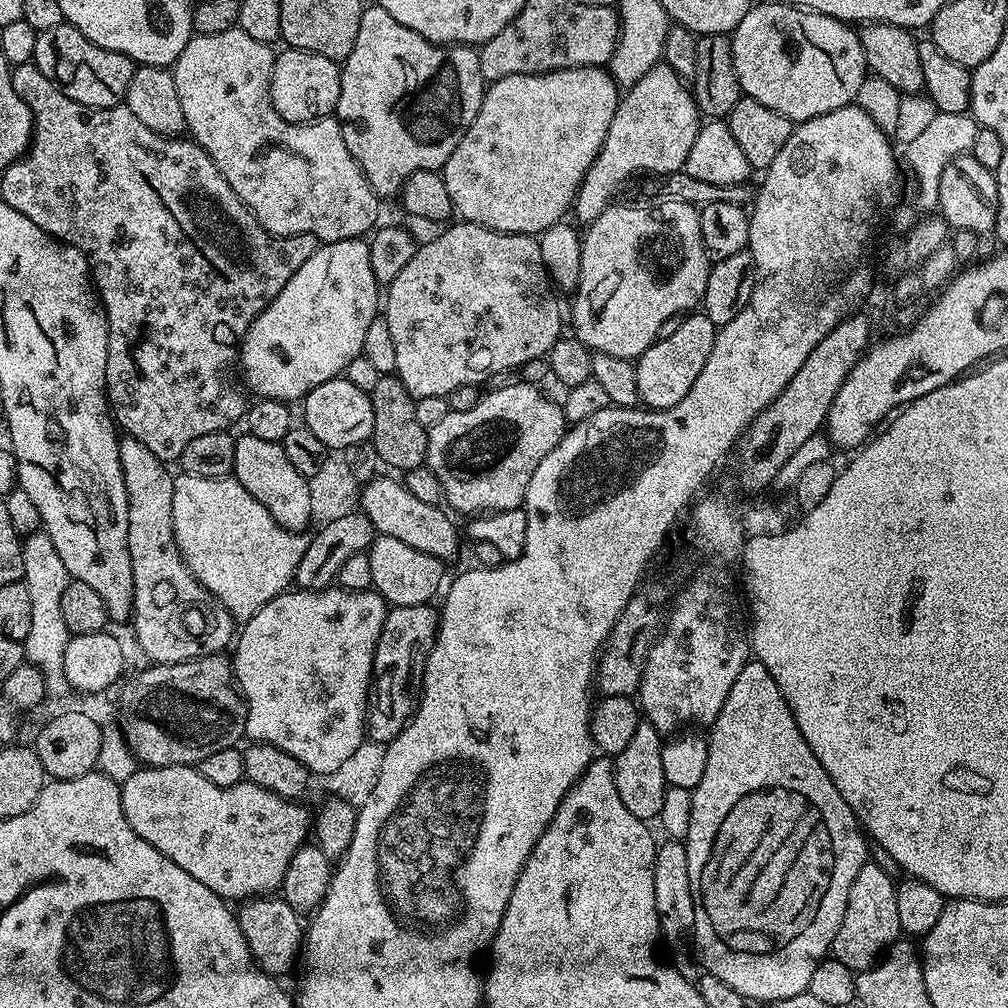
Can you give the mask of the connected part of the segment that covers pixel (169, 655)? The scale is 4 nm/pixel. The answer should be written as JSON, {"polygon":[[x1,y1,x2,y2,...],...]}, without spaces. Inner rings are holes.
{"polygon":[[125,435,120,440,120,461,122,478,126,482,128,499,128,549,130,566,134,574,134,602,130,627,136,635,136,644,149,656,152,664,177,664,196,660,199,656,215,656,225,651,224,647,234,640,232,615,201,586,194,574,186,566,174,538,174,476,168,473,169,465,158,459,142,442],[192,612,192,620,184,620,184,615]]}

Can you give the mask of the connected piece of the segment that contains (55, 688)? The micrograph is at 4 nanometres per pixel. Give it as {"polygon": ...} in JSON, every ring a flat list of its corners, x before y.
{"polygon":[[44,531,31,532,23,537,22,570,24,585,30,590,31,621,30,634,24,639,24,659,40,671,46,682,46,696,49,701,56,700,60,691,68,688,68,679,64,676,64,654,70,639,66,622,62,622,62,590,66,590,70,579,66,566,62,566,62,558,58,558,58,550,54,550,54,542]]}

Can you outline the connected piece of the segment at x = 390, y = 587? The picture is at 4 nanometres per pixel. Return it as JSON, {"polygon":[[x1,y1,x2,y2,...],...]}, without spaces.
{"polygon":[[377,535,367,554,370,558,372,588,379,592,380,597,389,605,418,606,429,603,433,599,431,596,436,591,439,593,445,583,445,561,434,558,430,554,422,554,422,550,414,550,414,546,406,546,406,542,398,542,398,538]]}

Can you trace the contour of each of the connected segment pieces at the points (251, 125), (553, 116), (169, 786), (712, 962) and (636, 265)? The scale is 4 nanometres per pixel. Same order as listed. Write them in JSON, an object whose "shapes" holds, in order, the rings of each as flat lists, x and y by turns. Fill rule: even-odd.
{"shapes":[[[239,26,222,30,222,34,193,35,192,40,186,42,186,50,182,50,170,68,182,102,185,129,191,139,210,154,222,178,230,182,230,190,242,198,267,232,275,236,314,234,320,242,367,237,377,227,381,197,370,186,366,174,362,174,358,162,354,162,350,150,346,150,340,121,335,115,311,120,309,124,291,124,274,110,270,78,276,57,273,45,250,38]],[[603,67,598,68,563,68,553,72,542,74,514,74,501,80,493,80,485,87,482,106,470,122,470,130,462,134,462,142,454,146,454,154,446,158,442,175,446,182,446,191,450,193,450,202,453,209,460,212,459,219,469,224,481,224,484,228,492,228,495,232,513,232,523,236,539,237,550,226,561,223,564,216,569,215,570,209,575,205,576,195,582,186,582,180,586,178,586,172,598,154,602,150,602,142,606,138,606,130,610,130,610,122,614,118,614,110,620,104,622,92,618,87,616,79,612,77,611,71]],[[171,764,165,768,137,767,136,772,130,774,130,778,126,778,120,784,120,801,122,810,126,814,126,822,130,822,134,834,138,834,138,838,150,842,150,846,154,846,162,854,166,854,166,858,170,858,170,862,174,862,174,866,182,866,182,870,186,870,186,874,198,878,198,882,202,882,202,886,210,886,210,890,214,890,214,894,218,894,226,902,233,902,232,900,243,902,254,896,267,896,275,893,284,880,286,870,290,866,290,858,310,836,310,812,307,812,300,802,285,800,283,796,274,794,271,788,263,788,251,782,241,782,225,788,214,786,214,782,210,782,210,778,206,778,195,767,186,764]],[[752,658,746,666,742,666,742,674,738,674,734,686,730,686,730,694,726,694,726,702,722,702,722,710,710,725,709,732,712,733,707,733,706,736,706,774,702,774,702,782,698,782,698,786,691,789,692,809,686,837,690,890,694,894,694,944,698,949,698,960,707,975,722,978,722,982,738,990,738,994,742,994,745,1001,767,1002,794,998,794,994,808,991,814,966,818,966,821,960,829,955,834,938,838,934,838,926,842,926,842,918,846,914,850,886,854,878,858,878,858,870,862,870,862,866,869,863,870,844,854,810,846,802,846,798,838,794,838,786,830,782,830,774,826,774,822,762,814,758,814,750,810,750,806,738,802,738,802,730,798,730,794,714,786,698,782,698,782,690,778,690,778,682,770,678,770,670,766,670,760,660]],[[667,198,661,199,659,202,649,203,652,204,649,208,639,208,636,204,620,203,613,203,602,214,598,214,598,218,587,225,586,231,583,233,580,242,582,246,582,270,578,278,578,286,571,297,571,300,573,299,572,324,576,327,575,339,584,343,592,352,601,352,602,354,610,354,614,358,635,361,656,341,662,322,666,322,668,318,680,313,691,313,703,301,710,261,706,254,706,246,702,246,702,226,700,225,700,213,697,205,674,202]]]}

